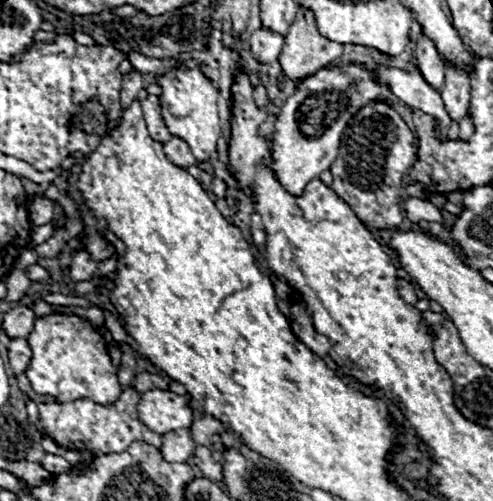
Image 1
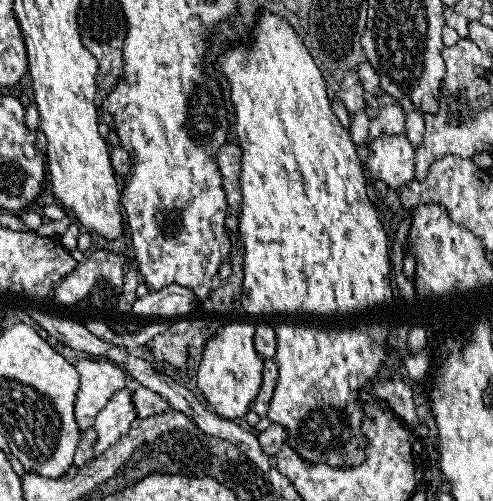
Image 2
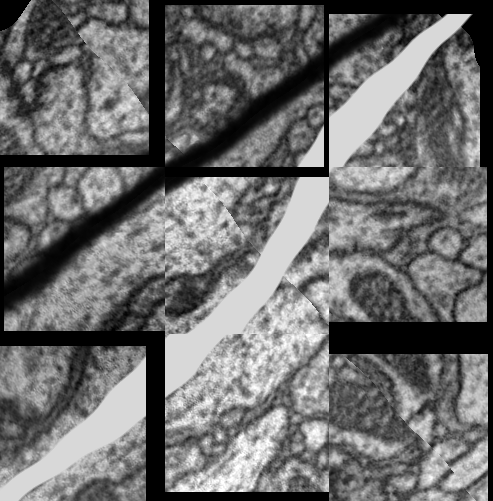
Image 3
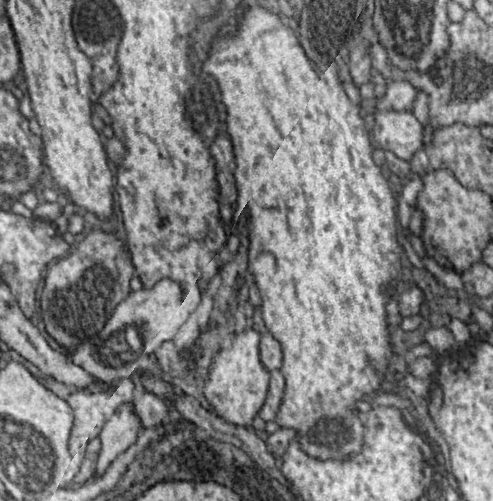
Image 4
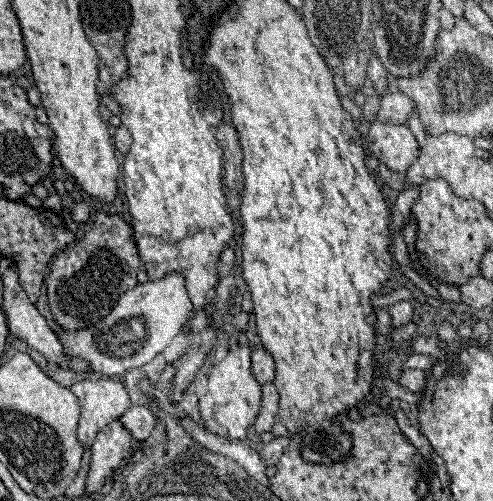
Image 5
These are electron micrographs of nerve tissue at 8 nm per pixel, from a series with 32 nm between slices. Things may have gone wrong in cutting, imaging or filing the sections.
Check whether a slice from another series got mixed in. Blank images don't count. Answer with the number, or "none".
none

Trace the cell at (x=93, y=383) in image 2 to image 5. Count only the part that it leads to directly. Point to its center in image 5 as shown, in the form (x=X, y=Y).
(x=102, y=400)

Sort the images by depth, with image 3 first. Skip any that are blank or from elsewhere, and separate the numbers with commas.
3, 1, 5, 4, 2

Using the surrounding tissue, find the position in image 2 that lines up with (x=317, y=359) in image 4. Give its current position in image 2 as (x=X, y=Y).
(x=310, y=343)

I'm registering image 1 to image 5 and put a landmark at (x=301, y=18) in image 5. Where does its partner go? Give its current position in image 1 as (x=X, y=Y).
(x=306, y=482)

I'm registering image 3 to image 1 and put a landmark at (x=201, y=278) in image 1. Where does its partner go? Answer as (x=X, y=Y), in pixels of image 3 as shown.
(x=202, y=200)

